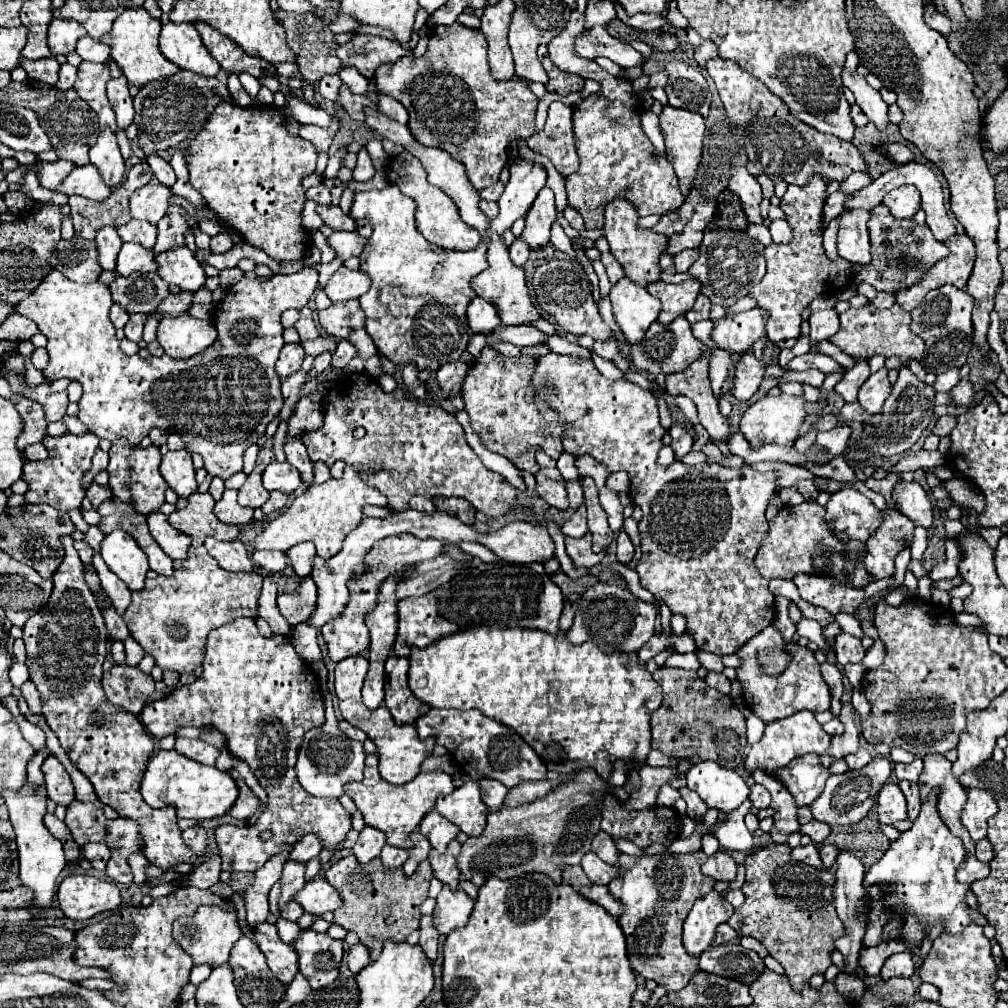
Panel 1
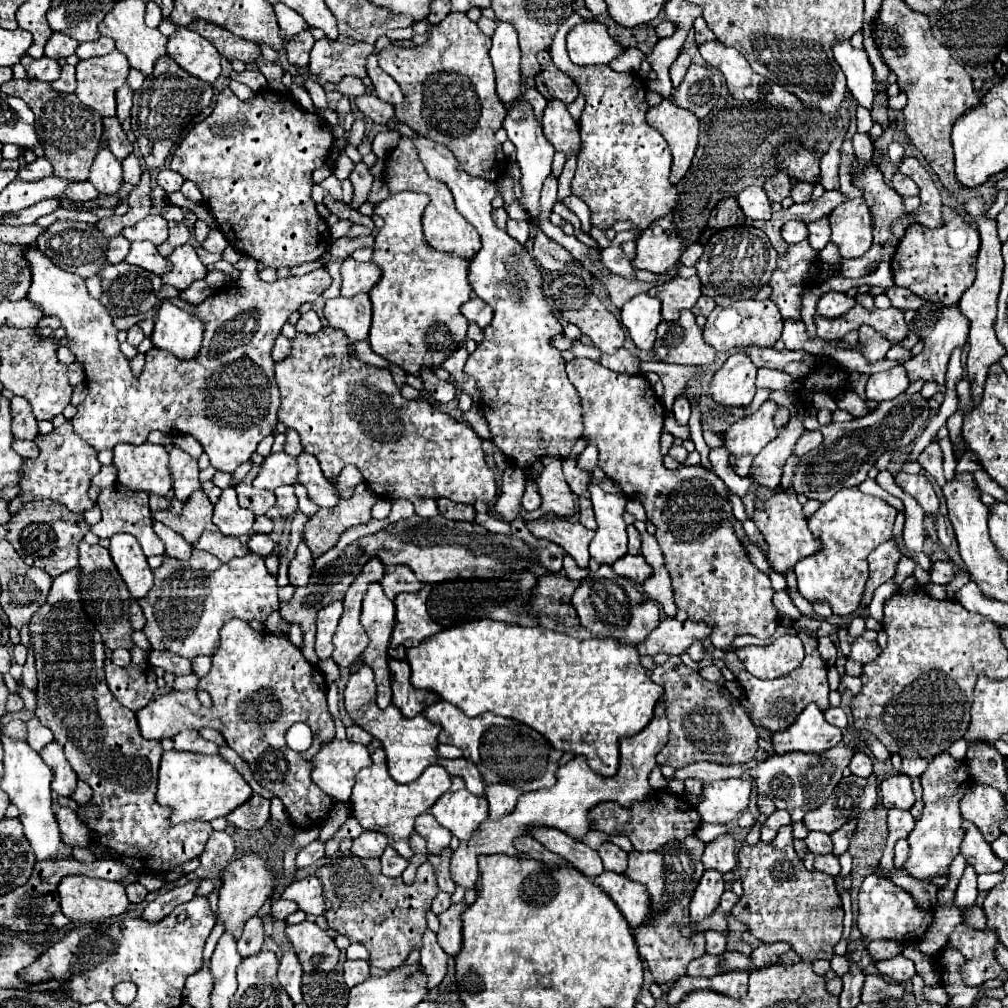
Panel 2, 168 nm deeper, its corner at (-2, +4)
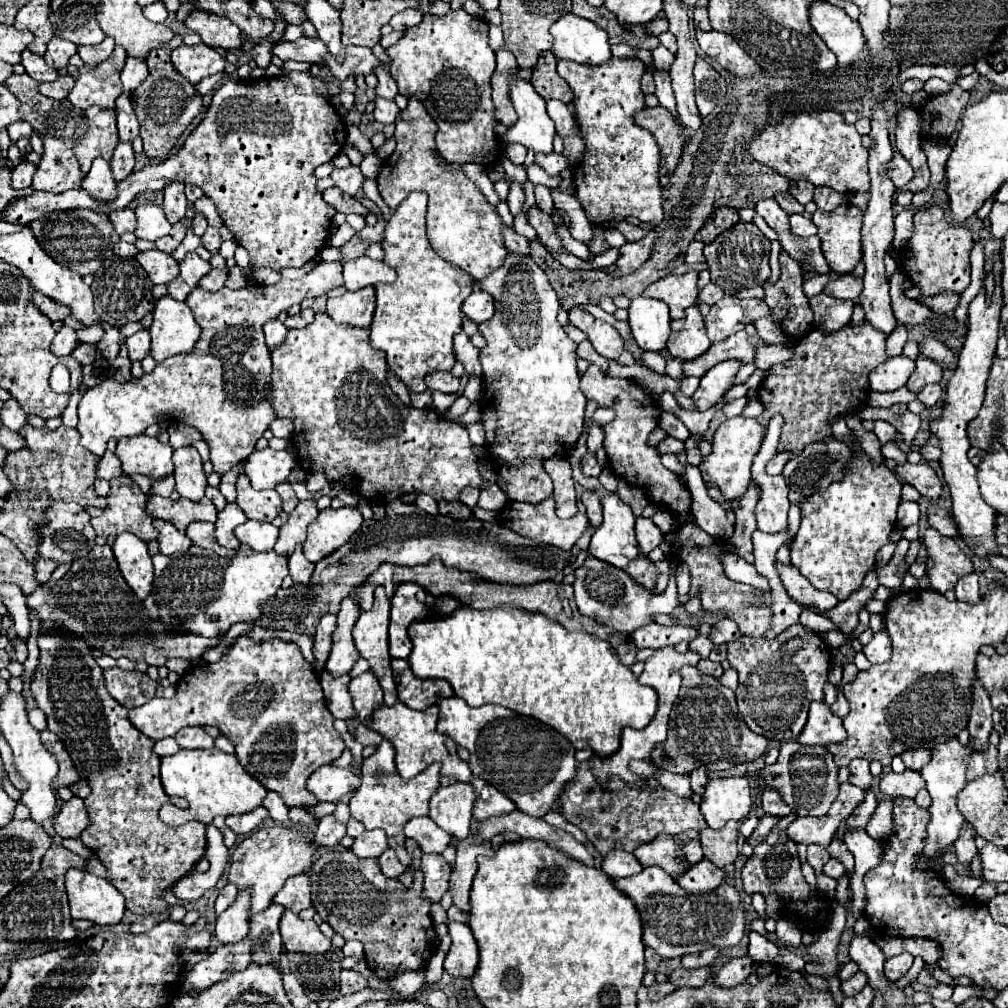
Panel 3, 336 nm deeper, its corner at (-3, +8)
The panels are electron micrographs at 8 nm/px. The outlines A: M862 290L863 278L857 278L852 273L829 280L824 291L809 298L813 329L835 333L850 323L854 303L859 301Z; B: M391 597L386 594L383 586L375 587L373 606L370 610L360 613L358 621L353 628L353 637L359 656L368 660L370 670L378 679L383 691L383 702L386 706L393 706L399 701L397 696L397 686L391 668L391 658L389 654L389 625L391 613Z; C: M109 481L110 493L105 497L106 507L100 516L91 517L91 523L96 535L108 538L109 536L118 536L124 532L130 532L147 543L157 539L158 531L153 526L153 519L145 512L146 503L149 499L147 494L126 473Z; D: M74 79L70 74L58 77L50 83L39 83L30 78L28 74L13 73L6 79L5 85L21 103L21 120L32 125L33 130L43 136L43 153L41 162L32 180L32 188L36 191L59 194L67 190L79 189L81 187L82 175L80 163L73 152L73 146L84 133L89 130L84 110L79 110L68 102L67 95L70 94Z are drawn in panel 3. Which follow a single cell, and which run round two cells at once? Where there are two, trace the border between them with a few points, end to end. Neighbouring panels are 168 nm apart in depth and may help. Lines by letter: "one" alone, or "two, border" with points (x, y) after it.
A: two, border (822, 291), (830, 296), (855, 302)
B: one
C: one
D: two, border (39, 83), (37, 89), (43, 95), (58, 100), (66, 99)

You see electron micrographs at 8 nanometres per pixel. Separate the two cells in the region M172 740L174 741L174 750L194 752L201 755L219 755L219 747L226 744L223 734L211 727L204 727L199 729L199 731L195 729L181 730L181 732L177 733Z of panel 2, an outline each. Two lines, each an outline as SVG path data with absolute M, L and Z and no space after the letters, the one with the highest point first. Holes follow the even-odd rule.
M204 727L199 729L198 732L201 734L201 736L203 736L203 738L206 738L214 744L217 744L218 747L224 746L226 744L225 737L223 737L223 734L218 732L218 730L214 730L211 727Z
M195 729L181 730L172 738L174 750L194 752L201 755L219 755L217 744L203 738Z

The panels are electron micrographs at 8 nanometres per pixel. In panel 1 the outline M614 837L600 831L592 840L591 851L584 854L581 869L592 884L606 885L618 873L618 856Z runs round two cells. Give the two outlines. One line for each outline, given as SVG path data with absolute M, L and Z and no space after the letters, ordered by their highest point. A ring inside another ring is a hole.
M600 831L592 840L591 851L595 852L603 863L610 866L618 865L618 856L620 852L617 851L614 837L606 832Z
M593 851L584 854L580 865L592 884L598 885L606 885L611 882L619 870L618 865L610 866L603 863Z

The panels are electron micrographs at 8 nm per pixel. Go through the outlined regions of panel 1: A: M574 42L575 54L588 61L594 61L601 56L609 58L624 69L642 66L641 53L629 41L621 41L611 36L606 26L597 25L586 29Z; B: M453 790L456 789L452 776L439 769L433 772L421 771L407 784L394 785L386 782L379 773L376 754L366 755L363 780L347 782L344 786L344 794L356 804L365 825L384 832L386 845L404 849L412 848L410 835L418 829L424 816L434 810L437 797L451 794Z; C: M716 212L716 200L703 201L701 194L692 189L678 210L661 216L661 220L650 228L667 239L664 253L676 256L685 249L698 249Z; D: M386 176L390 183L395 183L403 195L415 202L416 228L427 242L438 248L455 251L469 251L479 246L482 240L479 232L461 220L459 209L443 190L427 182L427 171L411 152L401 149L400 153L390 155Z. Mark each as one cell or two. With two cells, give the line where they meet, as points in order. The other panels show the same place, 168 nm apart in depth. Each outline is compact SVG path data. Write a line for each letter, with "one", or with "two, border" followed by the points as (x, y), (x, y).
A: one
B: one
C: one
D: one

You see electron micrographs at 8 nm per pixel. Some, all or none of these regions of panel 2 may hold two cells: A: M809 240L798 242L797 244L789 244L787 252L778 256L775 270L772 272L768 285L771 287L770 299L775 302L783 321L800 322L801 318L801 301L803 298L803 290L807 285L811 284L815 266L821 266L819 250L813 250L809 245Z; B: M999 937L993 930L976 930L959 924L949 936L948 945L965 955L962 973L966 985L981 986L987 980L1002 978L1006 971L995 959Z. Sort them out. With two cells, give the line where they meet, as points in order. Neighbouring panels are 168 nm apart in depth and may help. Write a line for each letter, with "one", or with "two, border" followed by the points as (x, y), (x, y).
A: one
B: one

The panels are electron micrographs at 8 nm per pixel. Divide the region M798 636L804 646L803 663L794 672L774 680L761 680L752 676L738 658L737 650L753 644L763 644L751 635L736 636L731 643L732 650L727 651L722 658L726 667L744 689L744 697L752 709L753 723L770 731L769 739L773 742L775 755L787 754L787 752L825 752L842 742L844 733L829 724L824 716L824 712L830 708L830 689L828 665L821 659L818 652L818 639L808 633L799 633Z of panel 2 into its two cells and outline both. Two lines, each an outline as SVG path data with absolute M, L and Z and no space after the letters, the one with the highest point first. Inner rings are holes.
M799 633L798 636L804 646L803 663L794 672L774 680L761 680L756 676L752 676L738 658L737 650L753 644L763 644L751 635L736 636L733 643L731 643L732 650L727 651L722 658L726 667L733 673L736 681L739 681L740 686L744 689L744 697L750 703L752 709L751 718L753 718L753 723L765 727L771 734L785 730L789 725L792 725L797 715L808 704L814 703L823 712L830 708L828 665L821 659L818 652L818 639L808 633Z
M814 703L797 715L792 725L771 734L775 755L787 752L818 753L842 742L843 731L827 722L824 712Z

